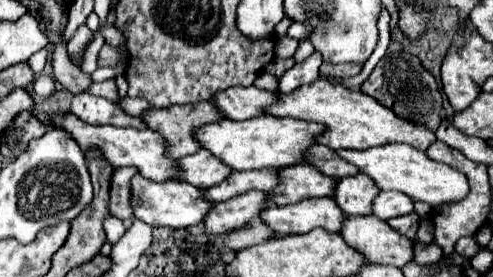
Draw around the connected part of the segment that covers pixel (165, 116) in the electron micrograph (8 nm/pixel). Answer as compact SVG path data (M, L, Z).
M215 102L153 108L143 116L149 128L157 130L169 142L169 156L173 158L183 158L187 154L199 152L201 144L195 138L195 130L223 118L225 116L219 114Z

